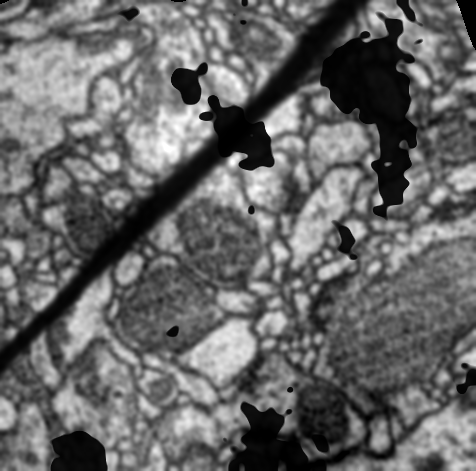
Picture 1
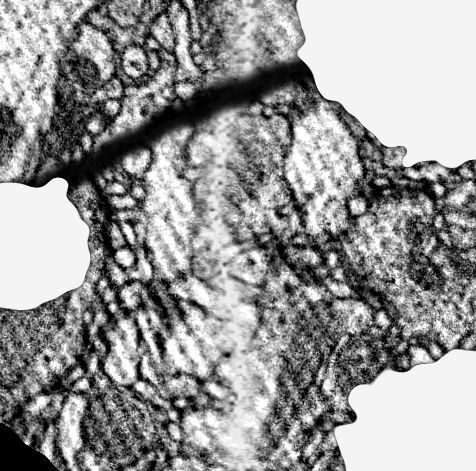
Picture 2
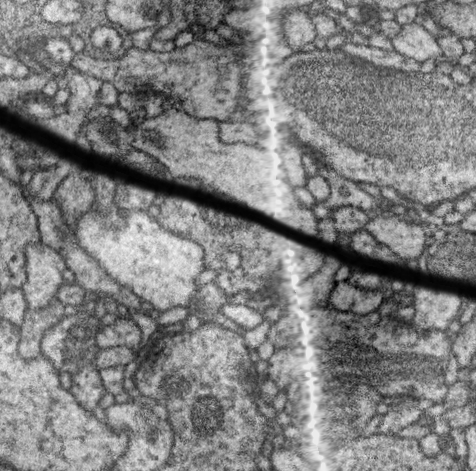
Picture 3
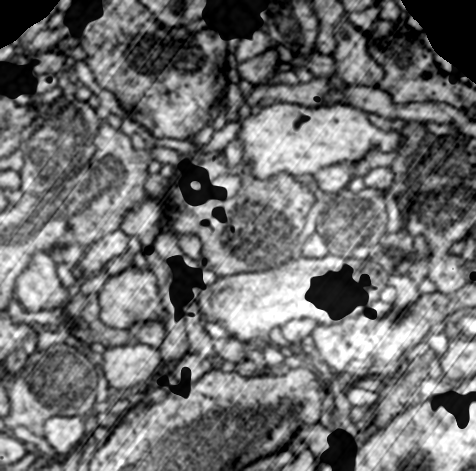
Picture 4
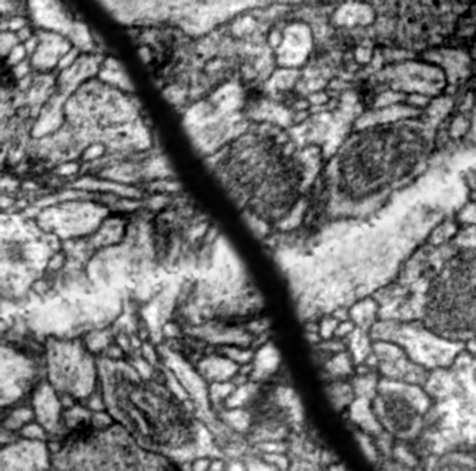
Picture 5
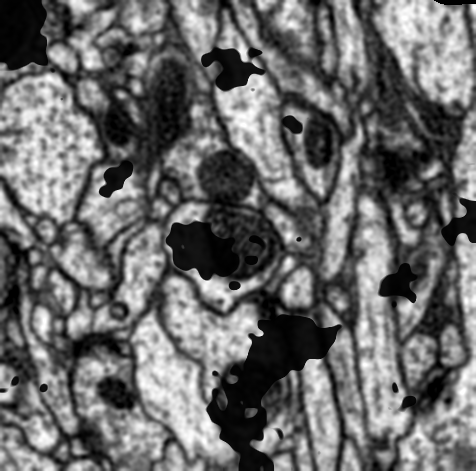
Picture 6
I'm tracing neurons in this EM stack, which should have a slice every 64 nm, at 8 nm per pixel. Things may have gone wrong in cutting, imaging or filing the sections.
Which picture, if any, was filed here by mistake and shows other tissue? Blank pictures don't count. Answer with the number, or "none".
6

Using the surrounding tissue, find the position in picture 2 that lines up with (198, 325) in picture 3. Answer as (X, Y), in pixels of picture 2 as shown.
(351, 214)

